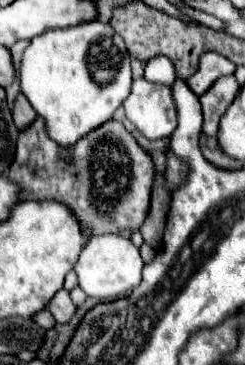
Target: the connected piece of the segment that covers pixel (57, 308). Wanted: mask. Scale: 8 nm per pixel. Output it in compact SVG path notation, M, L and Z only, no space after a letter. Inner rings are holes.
M59 290L59 292L55 294L55 298L53 298L53 300L49 302L49 306L47 306L47 310L55 316L55 320L57 320L59 324L67 324L67 322L73 318L75 308L77 308L77 306L71 302L67 290Z

